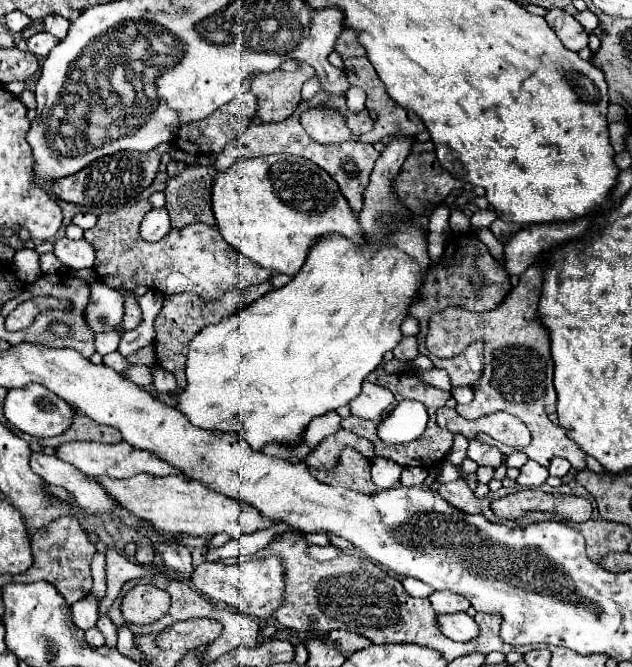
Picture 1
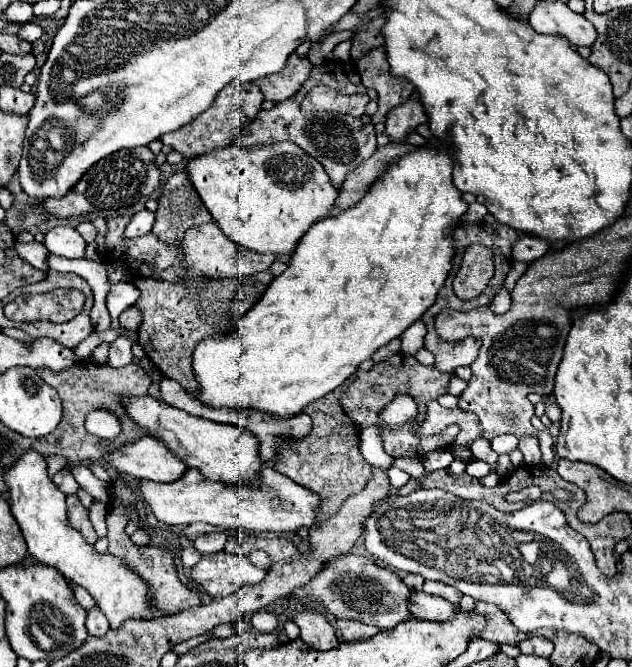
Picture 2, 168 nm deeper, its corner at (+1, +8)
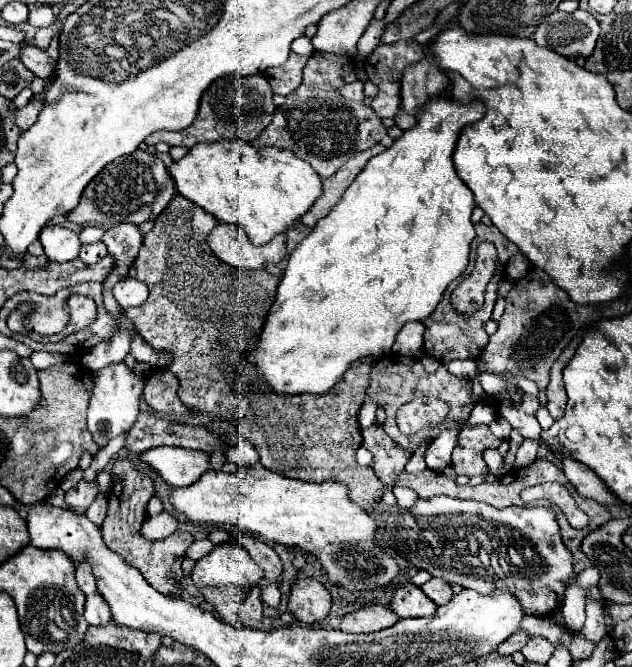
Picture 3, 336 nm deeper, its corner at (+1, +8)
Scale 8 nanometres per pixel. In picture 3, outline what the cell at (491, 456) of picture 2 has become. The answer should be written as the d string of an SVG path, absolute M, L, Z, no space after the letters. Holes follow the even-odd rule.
M486 449L486 451L484 451L484 461L486 461L488 469L490 469L494 475L500 473L500 469L502 469L502 455L500 455L496 449Z

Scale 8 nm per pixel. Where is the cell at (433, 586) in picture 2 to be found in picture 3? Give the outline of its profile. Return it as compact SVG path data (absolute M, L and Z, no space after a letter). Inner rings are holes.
M430 579L424 583L422 591L436 603L436 605L446 605L450 599L452 599L452 587L442 581L442 579Z

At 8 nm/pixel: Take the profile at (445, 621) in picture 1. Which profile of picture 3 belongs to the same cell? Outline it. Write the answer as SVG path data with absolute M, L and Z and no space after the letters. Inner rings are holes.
M406 583L396 589L390 609L398 617L428 617L428 615L434 615L438 605L432 599L426 599L426 595L420 587Z

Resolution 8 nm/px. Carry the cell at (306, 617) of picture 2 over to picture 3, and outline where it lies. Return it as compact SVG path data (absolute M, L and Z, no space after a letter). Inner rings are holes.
M298 579L292 583L288 611L306 625L324 623L330 611L330 593L314 579Z

